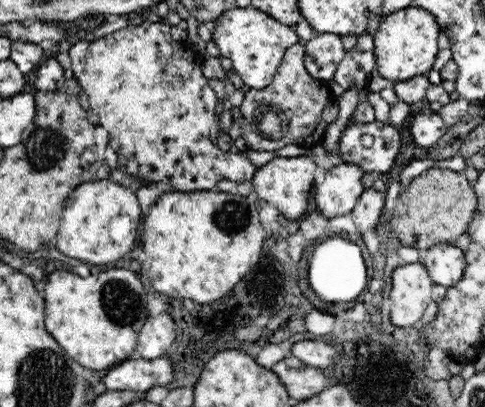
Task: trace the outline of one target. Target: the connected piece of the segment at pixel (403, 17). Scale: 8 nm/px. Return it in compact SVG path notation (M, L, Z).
M414 5L382 18L373 38L375 44L373 53L379 75L391 83L405 82L418 76L427 75L440 52L438 38L440 38L441 32L436 17Z

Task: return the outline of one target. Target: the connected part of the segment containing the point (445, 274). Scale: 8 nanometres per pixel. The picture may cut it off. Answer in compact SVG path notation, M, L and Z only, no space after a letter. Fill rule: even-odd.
M440 243L426 251L423 265L435 284L450 288L461 280L467 264L455 244Z

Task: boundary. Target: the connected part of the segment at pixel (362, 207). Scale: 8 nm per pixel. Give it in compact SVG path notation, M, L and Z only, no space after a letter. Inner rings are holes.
M373 188L366 189L351 210L356 226L364 231L373 231L378 224L382 208L384 208L385 193Z

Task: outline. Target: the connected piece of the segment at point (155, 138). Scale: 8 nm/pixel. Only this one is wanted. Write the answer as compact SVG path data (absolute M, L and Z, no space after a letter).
M163 20L156 22L144 21L142 24L129 24L128 27L122 28L106 34L102 38L96 38L89 42L88 52L86 52L86 64L83 77L78 80L81 90L86 93L89 98L89 107L100 116L100 124L110 132L109 148L114 148L118 154L118 164L124 166L124 170L129 175L134 175L138 179L148 180L150 183L163 183L172 186L175 190L181 192L188 191L212 191L216 188L216 184L220 180L233 180L234 182L250 181L257 171L256 166L250 161L246 151L242 154L225 153L221 151L215 144L214 131L218 126L218 120L214 113L216 108L216 93L210 87L210 81L202 73L202 60L204 56L200 55L198 50L192 43L186 42L183 37L174 31L170 25L167 25Z

